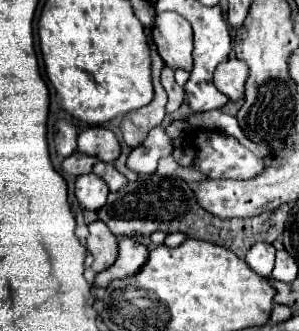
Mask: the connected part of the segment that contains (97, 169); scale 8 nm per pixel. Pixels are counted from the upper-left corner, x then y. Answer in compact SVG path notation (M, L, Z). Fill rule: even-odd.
M97 161L97 163L95 163L95 167L93 167L93 173L95 173L95 175L99 175L99 177L109 185L109 189L111 189L111 191L119 191L119 189L127 183L127 177L125 177L125 175L121 175L121 173L115 169L115 165L113 165L113 163Z

